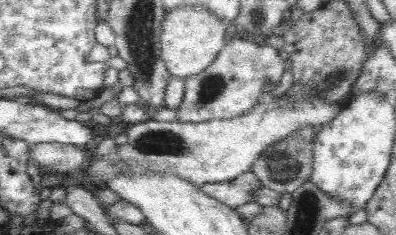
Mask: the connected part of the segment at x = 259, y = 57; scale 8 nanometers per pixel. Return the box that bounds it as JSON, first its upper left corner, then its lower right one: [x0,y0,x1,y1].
[177,38,285,122]

